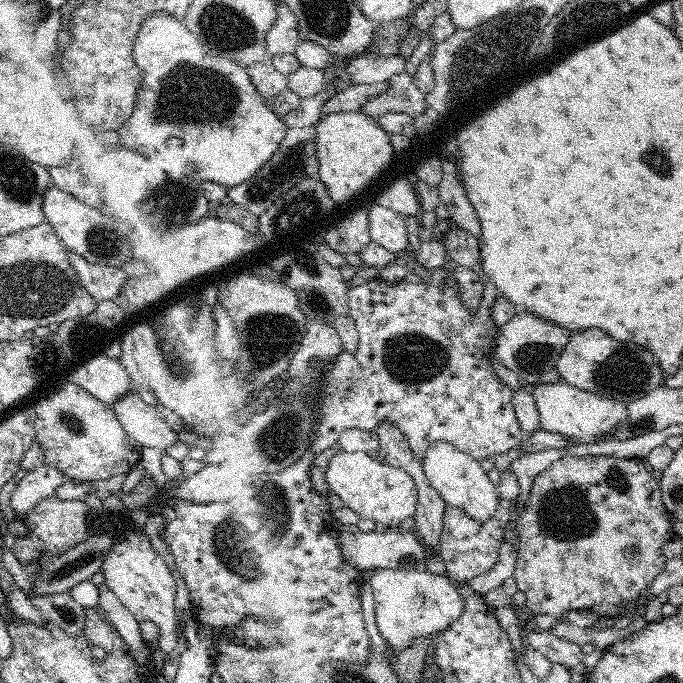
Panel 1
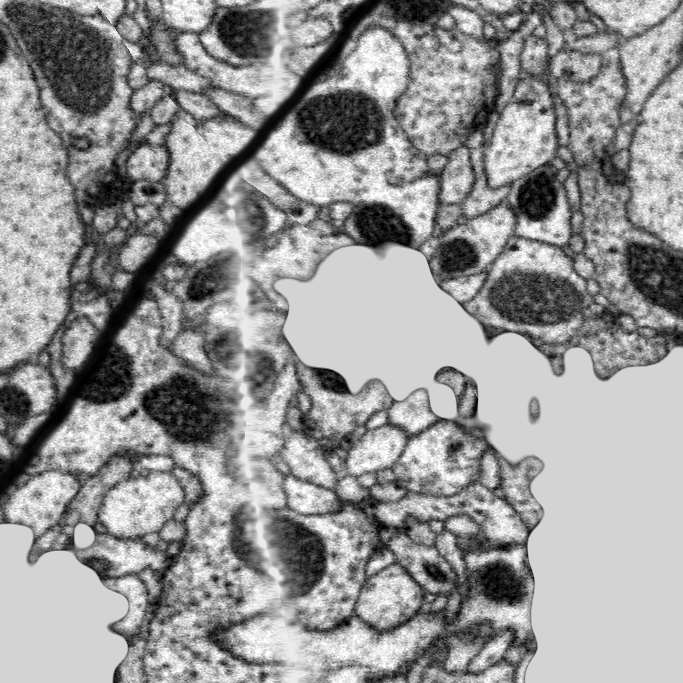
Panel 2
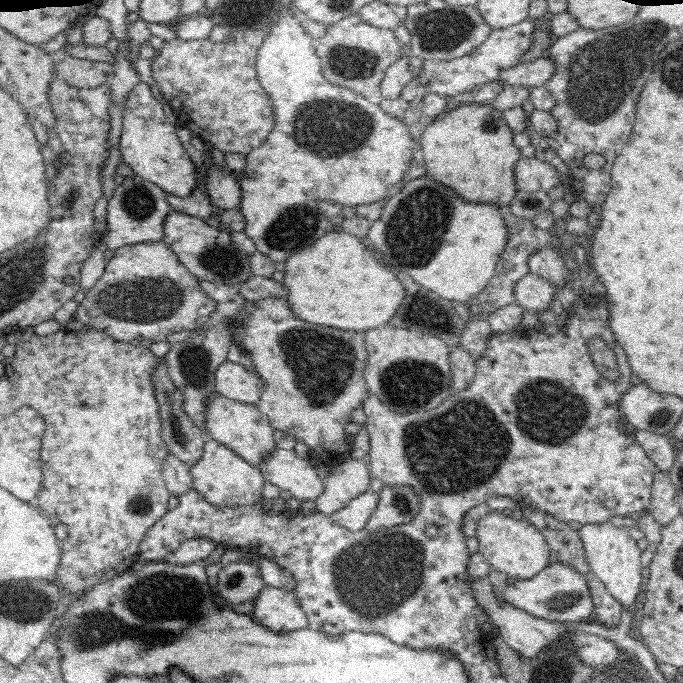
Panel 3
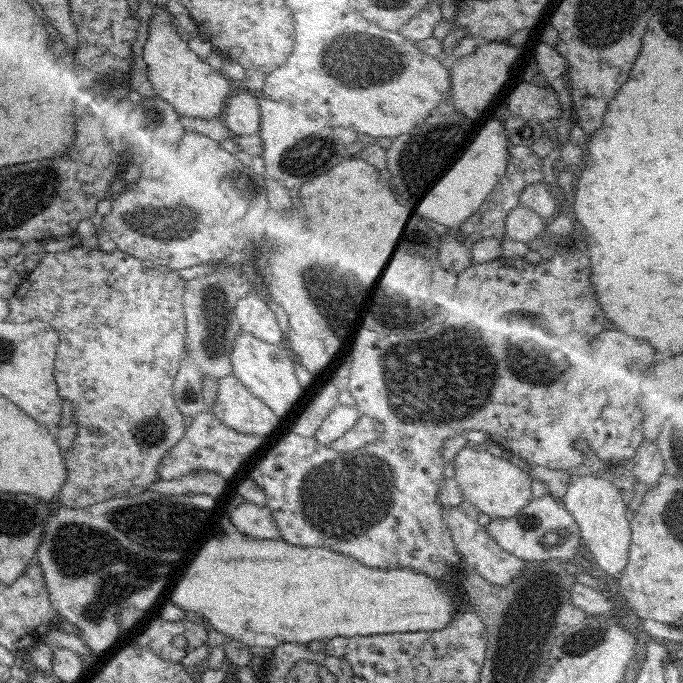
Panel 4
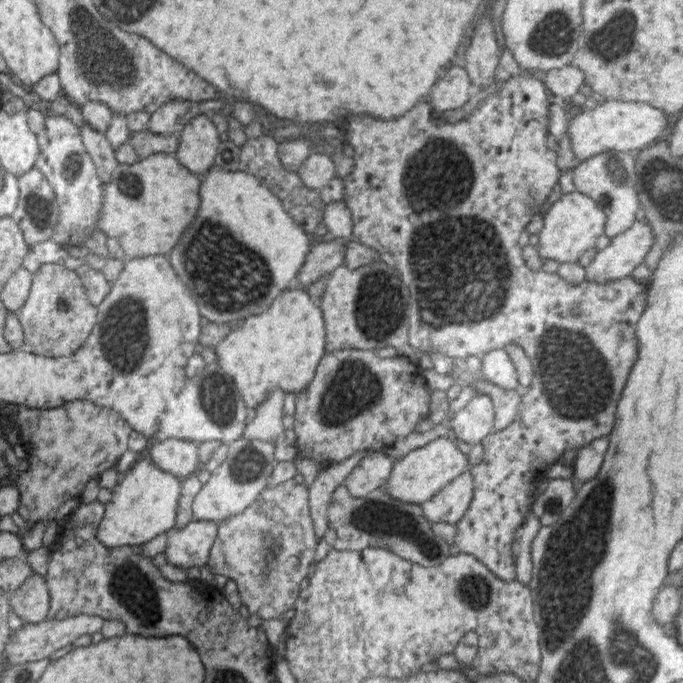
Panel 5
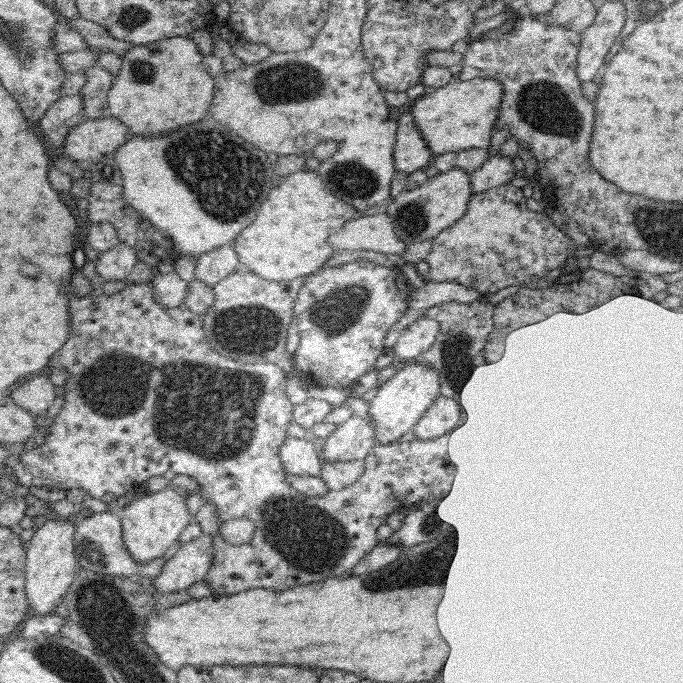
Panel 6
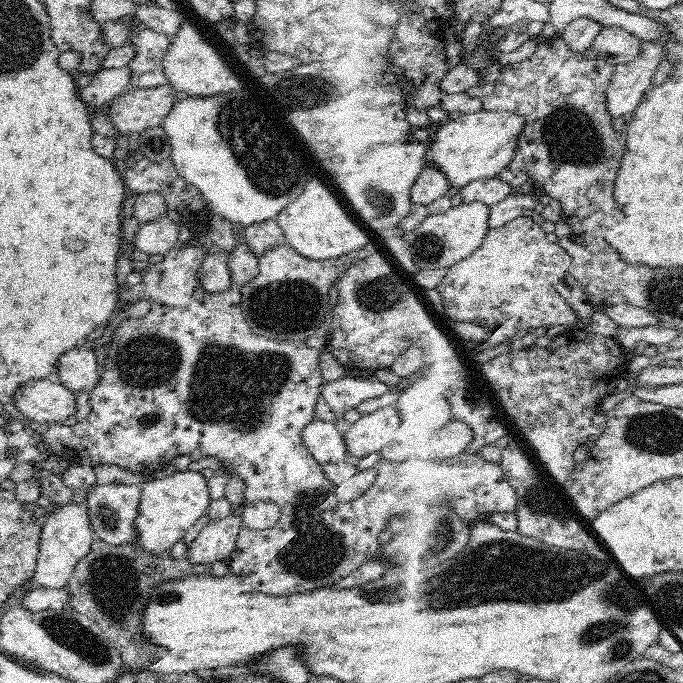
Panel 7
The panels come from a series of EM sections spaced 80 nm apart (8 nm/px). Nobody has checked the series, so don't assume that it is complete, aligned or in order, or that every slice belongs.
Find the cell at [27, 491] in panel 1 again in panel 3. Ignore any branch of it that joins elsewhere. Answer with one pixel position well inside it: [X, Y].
[540, 423]

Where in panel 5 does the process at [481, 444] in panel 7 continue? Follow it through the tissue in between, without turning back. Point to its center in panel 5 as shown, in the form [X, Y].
[354, 523]

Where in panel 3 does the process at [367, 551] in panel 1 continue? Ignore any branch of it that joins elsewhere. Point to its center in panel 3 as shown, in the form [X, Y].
[559, 593]

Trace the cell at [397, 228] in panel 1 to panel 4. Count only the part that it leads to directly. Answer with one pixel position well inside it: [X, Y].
[523, 224]

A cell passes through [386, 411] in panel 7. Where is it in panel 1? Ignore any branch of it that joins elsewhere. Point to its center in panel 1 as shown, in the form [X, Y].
[146, 425]

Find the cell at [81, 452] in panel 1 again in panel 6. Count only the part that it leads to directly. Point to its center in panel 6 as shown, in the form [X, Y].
[443, 416]

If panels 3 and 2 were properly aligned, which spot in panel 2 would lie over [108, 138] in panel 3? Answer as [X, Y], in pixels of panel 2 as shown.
[555, 139]

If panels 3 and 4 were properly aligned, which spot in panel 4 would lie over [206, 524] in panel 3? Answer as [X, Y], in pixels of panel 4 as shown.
[209, 450]

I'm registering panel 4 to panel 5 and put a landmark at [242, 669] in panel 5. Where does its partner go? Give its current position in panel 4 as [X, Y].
[58, 211]

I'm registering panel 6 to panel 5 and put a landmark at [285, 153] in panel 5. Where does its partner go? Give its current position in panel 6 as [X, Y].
[109, 225]

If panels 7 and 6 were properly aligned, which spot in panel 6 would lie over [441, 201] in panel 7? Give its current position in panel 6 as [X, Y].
[412, 180]

